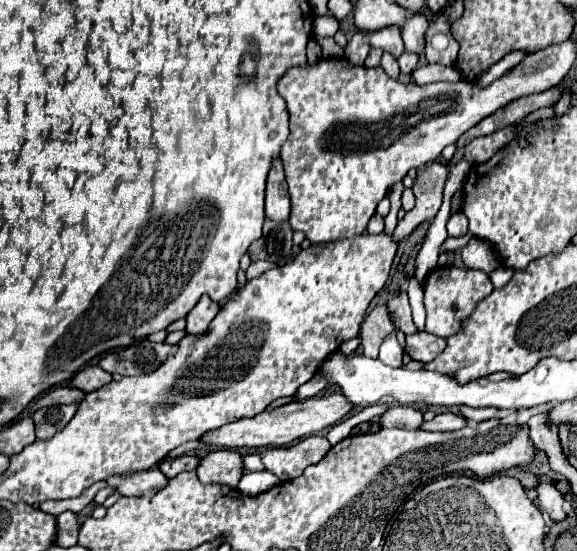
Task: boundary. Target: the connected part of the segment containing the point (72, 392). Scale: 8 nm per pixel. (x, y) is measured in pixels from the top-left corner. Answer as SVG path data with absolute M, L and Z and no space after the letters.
M61 386L55 390L49 390L33 408L31 412L35 412L41 406L51 406L51 404L79 404L85 398L85 392L77 390L77 388L69 388L69 386Z

